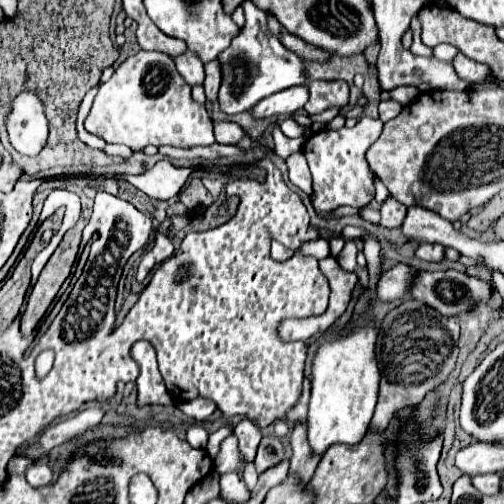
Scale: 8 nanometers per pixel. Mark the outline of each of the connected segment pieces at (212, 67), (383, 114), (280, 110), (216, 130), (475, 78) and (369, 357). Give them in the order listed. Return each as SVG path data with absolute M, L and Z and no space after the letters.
M213 60L213 62L205 64L205 82L203 82L203 88L205 88L205 96L207 96L207 100L211 100L211 102L215 102L215 100L217 100L219 84L221 84L219 62L217 62L217 60Z
M383 100L381 104L379 104L379 118L383 120L383 122L389 122L391 118L395 118L399 112L401 112L401 104L399 102L395 102L395 100Z
M307 86L303 88L287 88L287 92L277 92L275 96L267 96L251 108L251 116L255 120L271 118L271 116L291 116L303 108L307 102Z
M213 122L213 134L215 134L215 140L219 144L237 144L245 132L241 130L239 124L235 122Z
M455 56L453 58L453 68L457 72L457 76L469 84L475 84L475 82L481 82L491 70L485 66L485 64L479 64L475 60L467 60L467 56Z
M357 322L349 334L337 338L337 340L325 340L311 364L311 400L309 400L309 430L307 438L315 454L323 454L331 444L357 444L371 422L375 404L377 404L377 394L379 394L379 366L375 358L375 342L377 342L377 328L371 322Z

